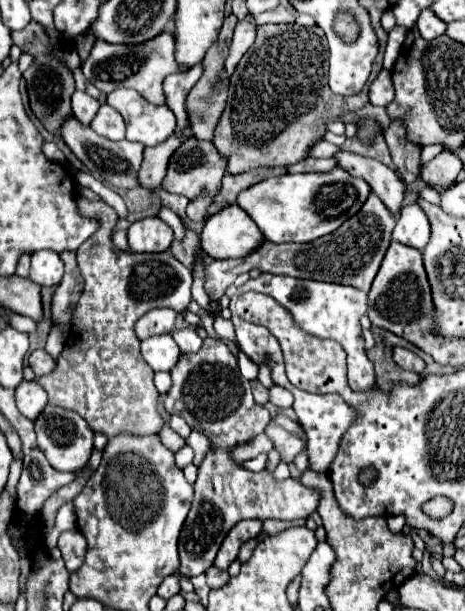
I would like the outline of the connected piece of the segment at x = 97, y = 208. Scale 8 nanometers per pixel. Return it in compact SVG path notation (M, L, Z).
M85 198L77 206L81 214L95 216L101 226L77 250L77 266L85 288L73 312L71 336L65 342L57 368L51 376L37 378L37 382L49 394L49 404L75 410L87 420L91 430L103 432L109 438L119 432L139 436L159 434L163 424L157 412L159 392L153 384L153 370L141 356L133 326L153 308L187 310L191 302L191 270L169 252L135 254L117 250L111 240L111 232L119 220L117 212L109 204L89 202Z

